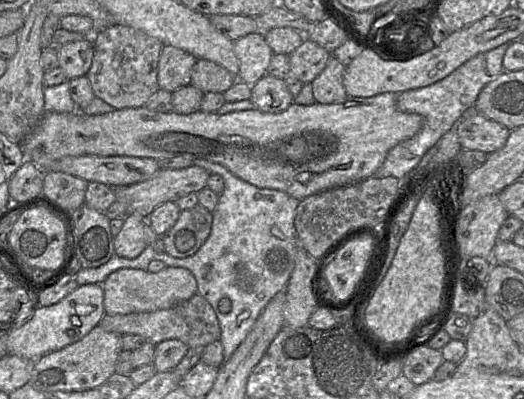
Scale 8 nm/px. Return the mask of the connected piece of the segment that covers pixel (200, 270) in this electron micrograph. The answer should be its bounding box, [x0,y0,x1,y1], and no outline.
[75,159,301,362]

